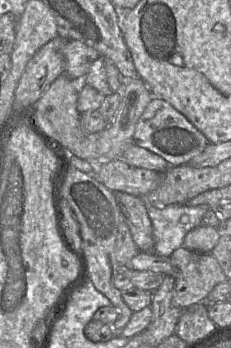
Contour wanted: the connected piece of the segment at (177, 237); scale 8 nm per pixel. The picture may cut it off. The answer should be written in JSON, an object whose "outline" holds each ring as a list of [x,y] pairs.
{"outline":[[[205,204],[147,205],[153,228],[153,252],[159,256],[169,257],[174,250],[183,245],[185,235],[202,224],[202,217],[209,209],[211,207]]]}

